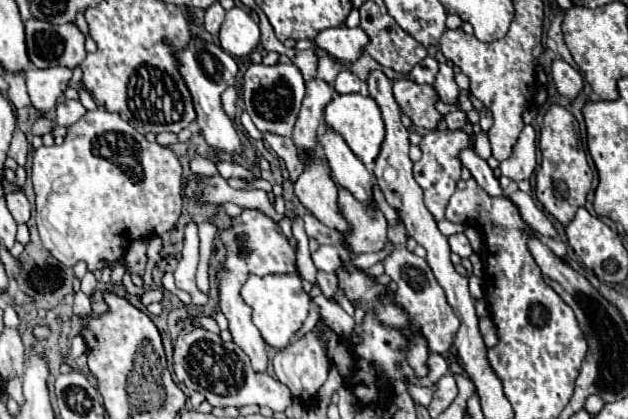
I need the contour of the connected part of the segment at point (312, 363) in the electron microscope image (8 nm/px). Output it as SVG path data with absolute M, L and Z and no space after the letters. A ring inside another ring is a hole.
M312 331L312 333L304 335L302 339L290 343L286 349L278 351L272 365L274 365L274 371L276 371L276 379L280 383L284 383L298 401L312 403L314 393L326 381L328 369L330 369L330 363L328 363L328 357L326 357L326 343L320 337L316 337L316 333Z

